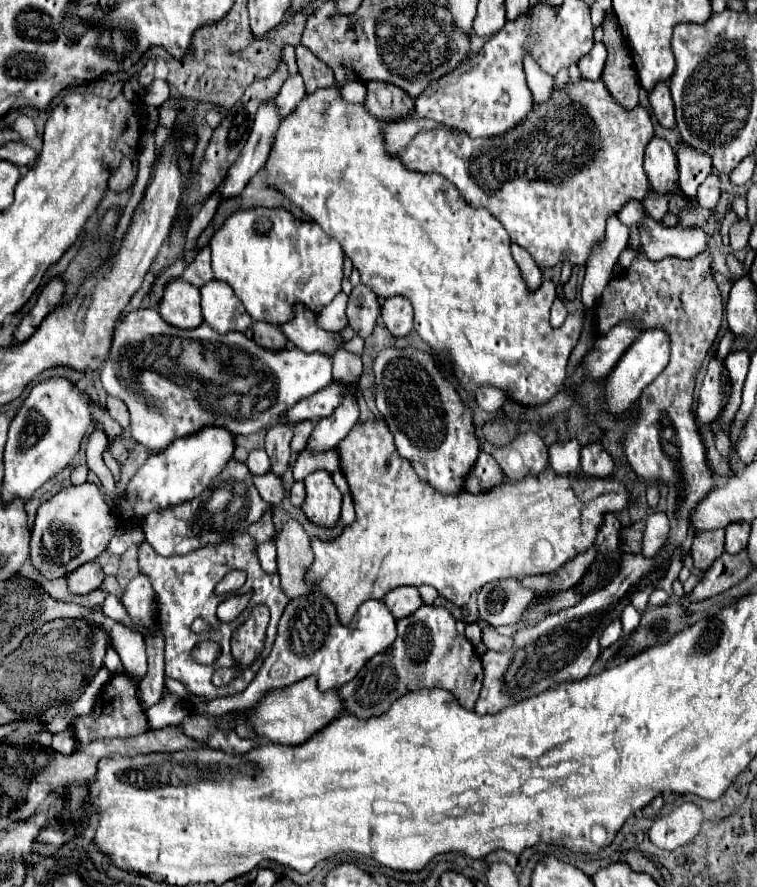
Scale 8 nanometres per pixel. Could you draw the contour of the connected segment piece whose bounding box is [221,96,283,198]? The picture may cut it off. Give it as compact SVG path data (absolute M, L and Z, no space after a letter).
M271 96L269 100L265 100L259 106L253 132L251 132L241 156L233 162L233 166L227 172L227 178L221 188L223 198L239 196L241 190L245 188L245 184L263 168L281 122L283 122L283 118L275 104L275 96Z

